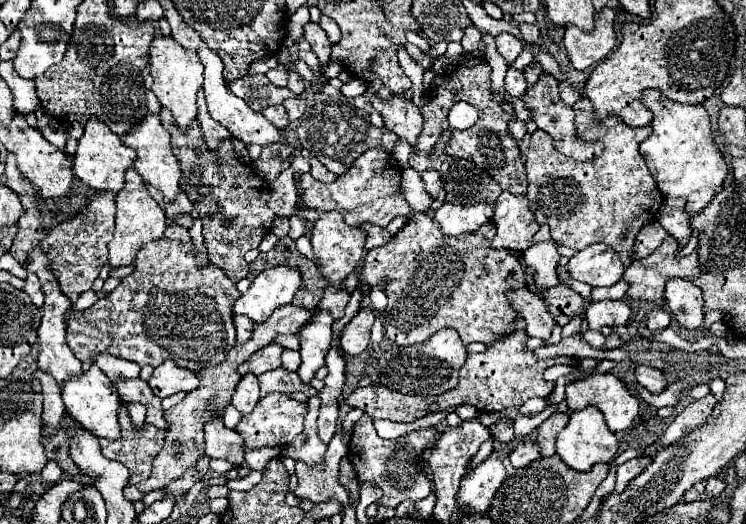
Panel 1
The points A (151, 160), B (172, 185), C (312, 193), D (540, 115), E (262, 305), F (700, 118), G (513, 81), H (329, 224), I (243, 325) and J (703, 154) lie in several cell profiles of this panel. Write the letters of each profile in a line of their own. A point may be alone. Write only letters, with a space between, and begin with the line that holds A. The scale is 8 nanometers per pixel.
A B
C
D
E
F J
G
H
I

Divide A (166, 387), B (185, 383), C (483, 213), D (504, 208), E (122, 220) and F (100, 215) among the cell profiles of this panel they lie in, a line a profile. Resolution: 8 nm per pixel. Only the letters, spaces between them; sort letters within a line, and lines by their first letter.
A B
C
D
E
F

